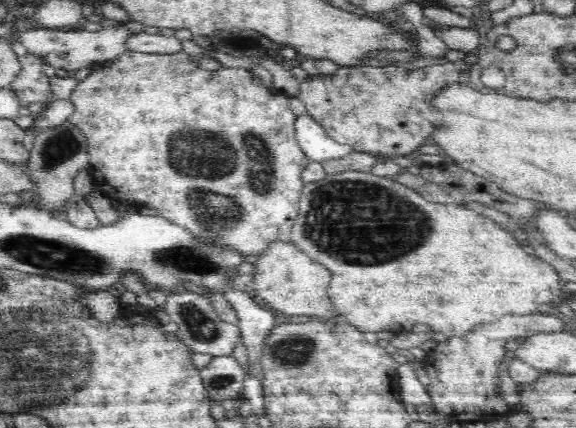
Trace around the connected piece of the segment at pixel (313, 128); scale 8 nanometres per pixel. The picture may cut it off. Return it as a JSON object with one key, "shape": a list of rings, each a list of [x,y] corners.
{"shape":[[[308,114],[296,118],[295,138],[302,151],[314,162],[342,159],[354,150],[353,147],[330,138],[326,130]]]}

